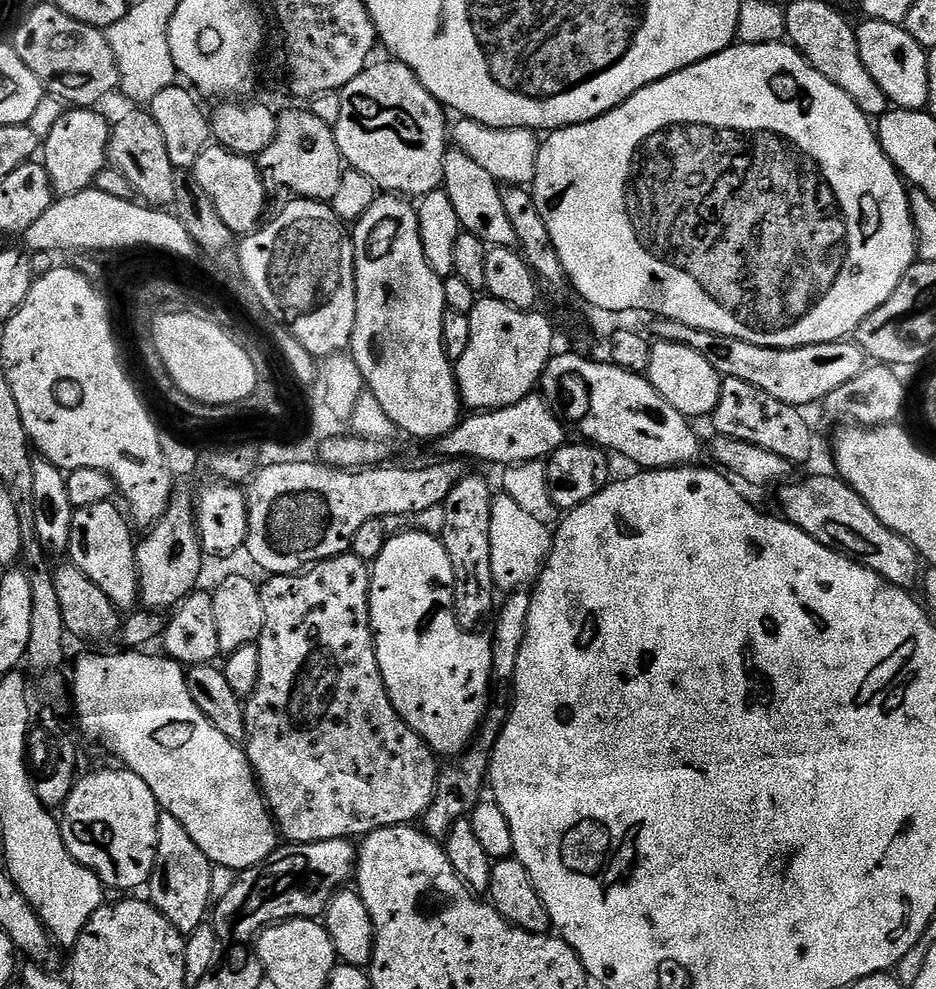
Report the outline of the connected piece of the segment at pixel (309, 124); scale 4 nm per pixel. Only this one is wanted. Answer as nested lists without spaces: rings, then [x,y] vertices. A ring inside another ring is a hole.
[[[292,108],[289,112],[279,113],[276,137],[268,149],[260,153],[258,164],[270,180],[272,175],[274,183],[289,188],[292,194],[305,200],[332,201],[342,175],[342,157],[333,125],[304,108]]]

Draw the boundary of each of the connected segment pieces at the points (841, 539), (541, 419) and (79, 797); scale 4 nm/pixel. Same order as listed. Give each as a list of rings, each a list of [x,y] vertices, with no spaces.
[[[835,475],[832,476],[808,476],[793,484],[785,483],[779,489],[779,511],[783,519],[798,526],[803,532],[810,534],[810,538],[822,542],[826,547],[835,548],[874,569],[883,580],[905,590],[915,589],[915,584],[916,587],[918,584],[918,553],[911,542],[886,527],[850,485]]]
[[[533,394],[522,398],[522,402],[514,402],[514,406],[493,408],[491,410],[476,410],[465,415],[456,429],[439,437],[440,456],[444,458],[465,458],[477,456],[480,460],[489,460],[492,464],[513,464],[519,466],[531,460],[544,460],[557,452],[566,443],[564,436],[565,421],[558,415],[557,409],[543,395]]]
[[[115,766],[116,768],[104,768],[101,772],[92,772],[89,776],[81,775],[73,786],[72,793],[69,794],[68,800],[62,805],[62,819],[60,820],[60,833],[66,842],[66,850],[70,850],[70,854],[82,866],[86,866],[96,875],[100,883],[105,889],[112,888],[140,888],[149,883],[152,878],[152,872],[156,868],[156,847],[158,846],[158,818],[161,814],[161,807],[157,804],[154,794],[150,790],[150,786],[146,786],[146,782],[142,782],[142,778],[138,778],[138,774],[134,774],[130,769],[123,766]]]

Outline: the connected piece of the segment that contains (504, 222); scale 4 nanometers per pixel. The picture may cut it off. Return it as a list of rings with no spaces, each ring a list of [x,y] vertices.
[[[459,146],[449,147],[444,155],[444,183],[442,190],[454,202],[454,210],[460,219],[463,231],[472,232],[479,240],[489,246],[512,246],[516,244],[514,225],[506,214],[506,205],[502,203],[502,188],[470,154],[466,154]]]

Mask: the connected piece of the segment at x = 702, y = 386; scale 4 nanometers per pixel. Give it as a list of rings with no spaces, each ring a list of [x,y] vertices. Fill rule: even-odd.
[[[657,339],[650,350],[650,366],[646,375],[654,390],[658,390],[658,394],[662,394],[662,398],[666,398],[666,402],[670,402],[670,406],[683,416],[708,418],[718,406],[720,373],[698,350],[686,344]]]

